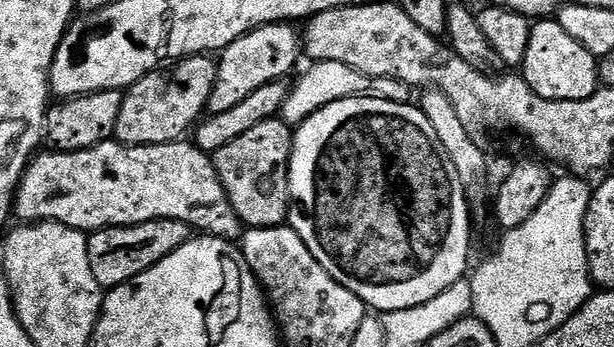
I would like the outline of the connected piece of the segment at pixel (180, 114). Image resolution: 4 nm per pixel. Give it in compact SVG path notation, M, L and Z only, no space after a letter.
M203 54L187 56L177 61L171 68L174 68L171 72L166 72L167 70L149 72L144 79L136 81L123 95L120 118L116 118L116 130L113 134L113 139L117 140L118 143L127 146L135 144L173 144L181 141L185 137L182 135L186 131L189 133L203 119L210 102L212 86L216 82L217 63L209 55Z

